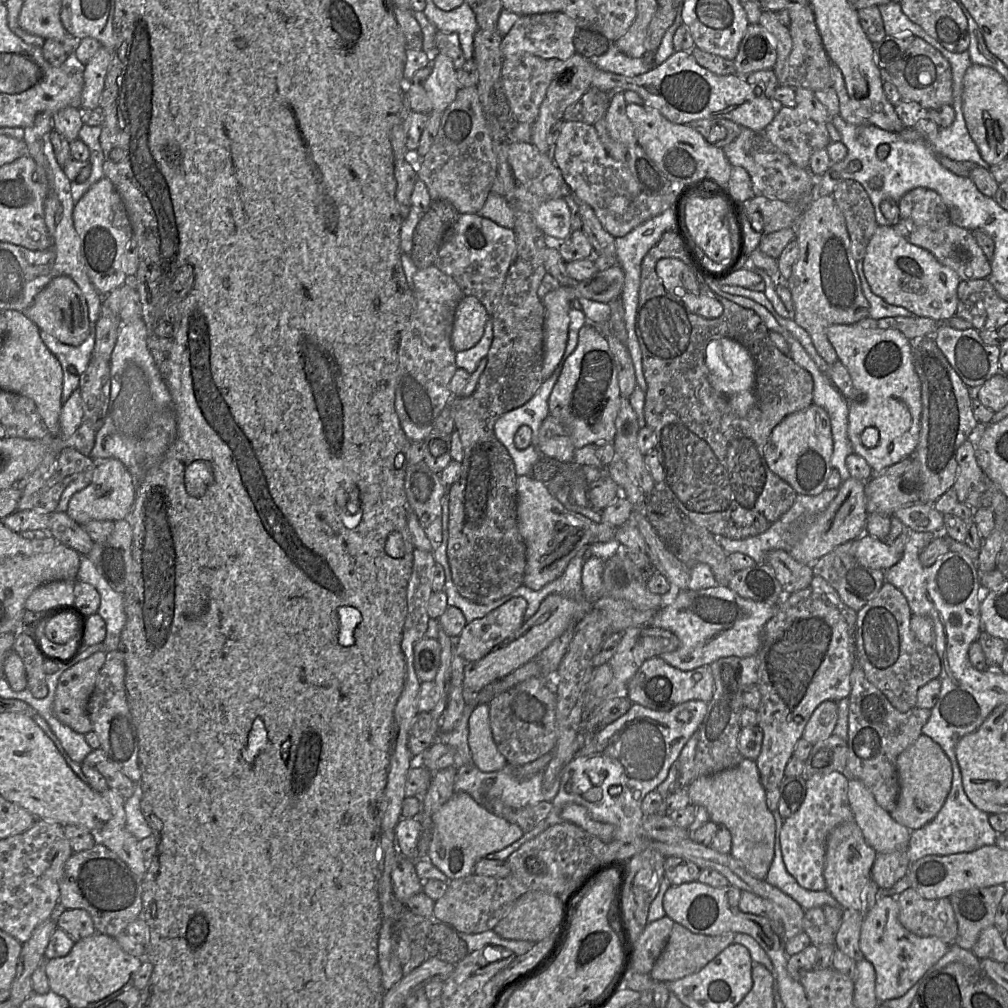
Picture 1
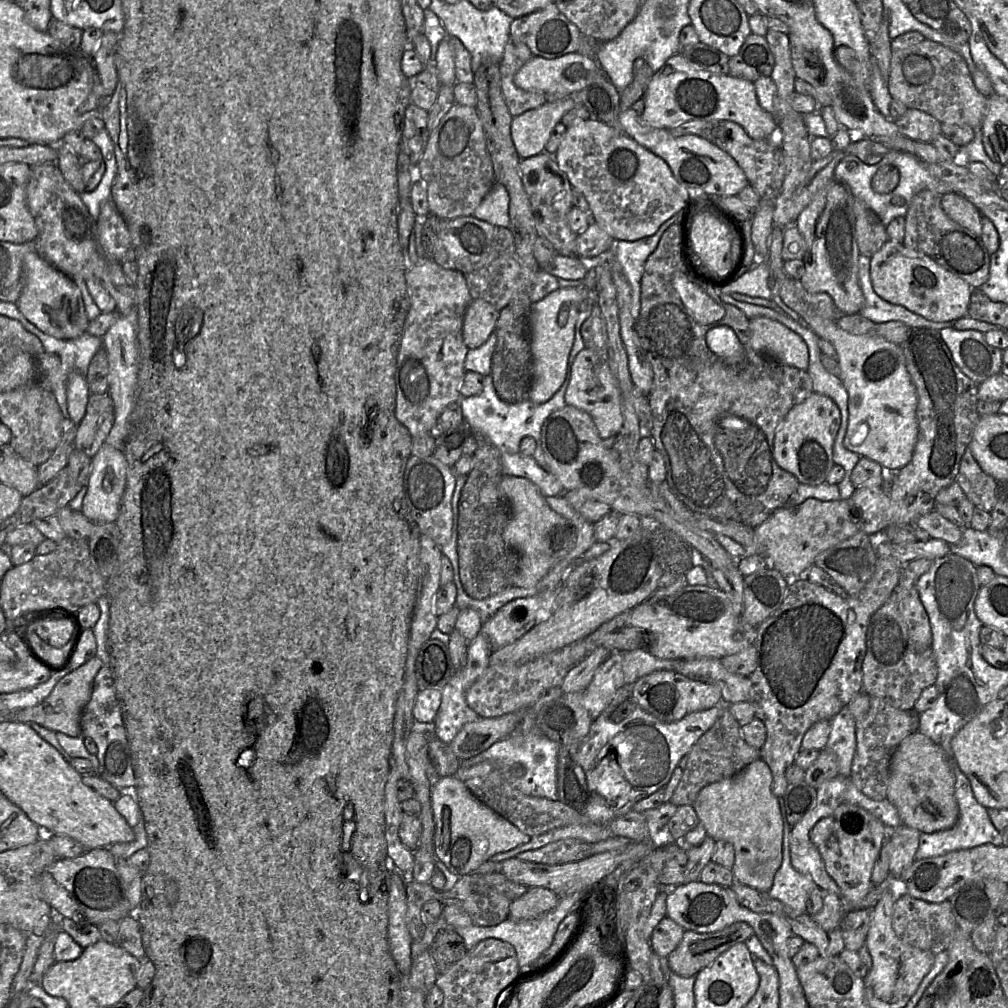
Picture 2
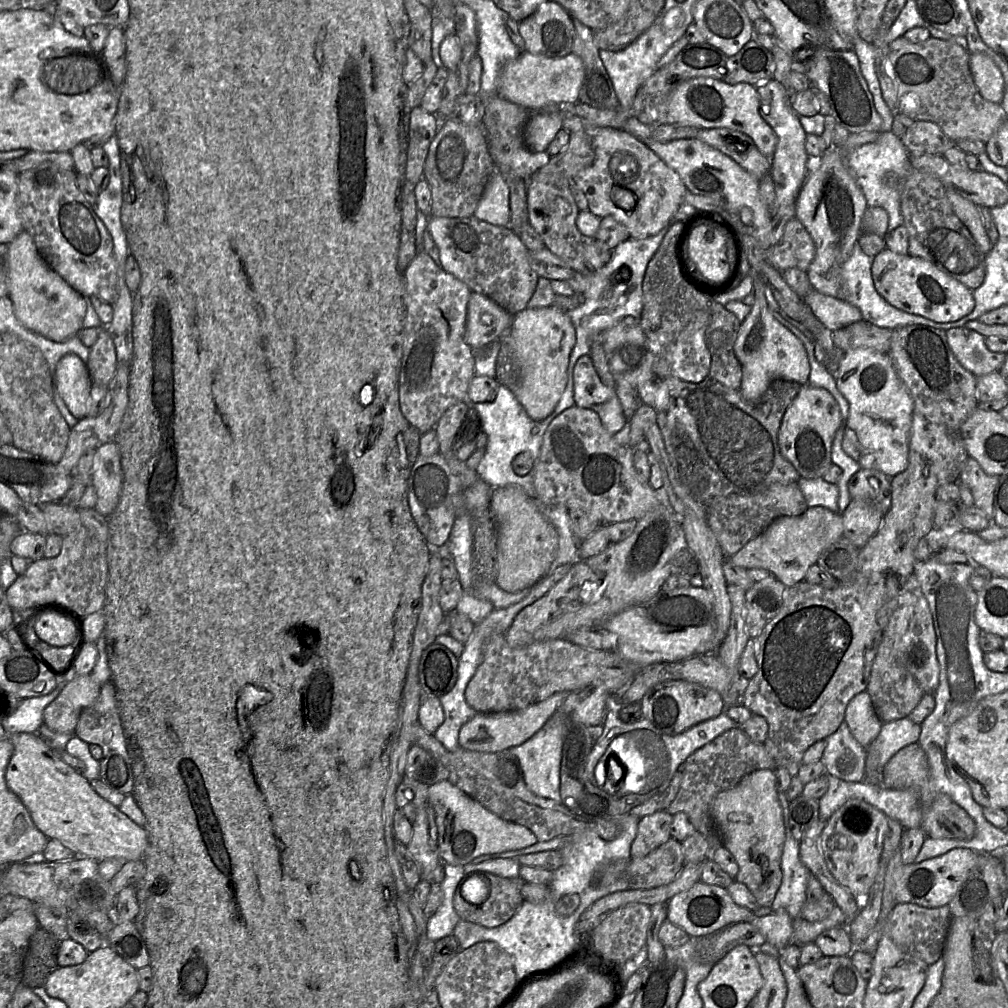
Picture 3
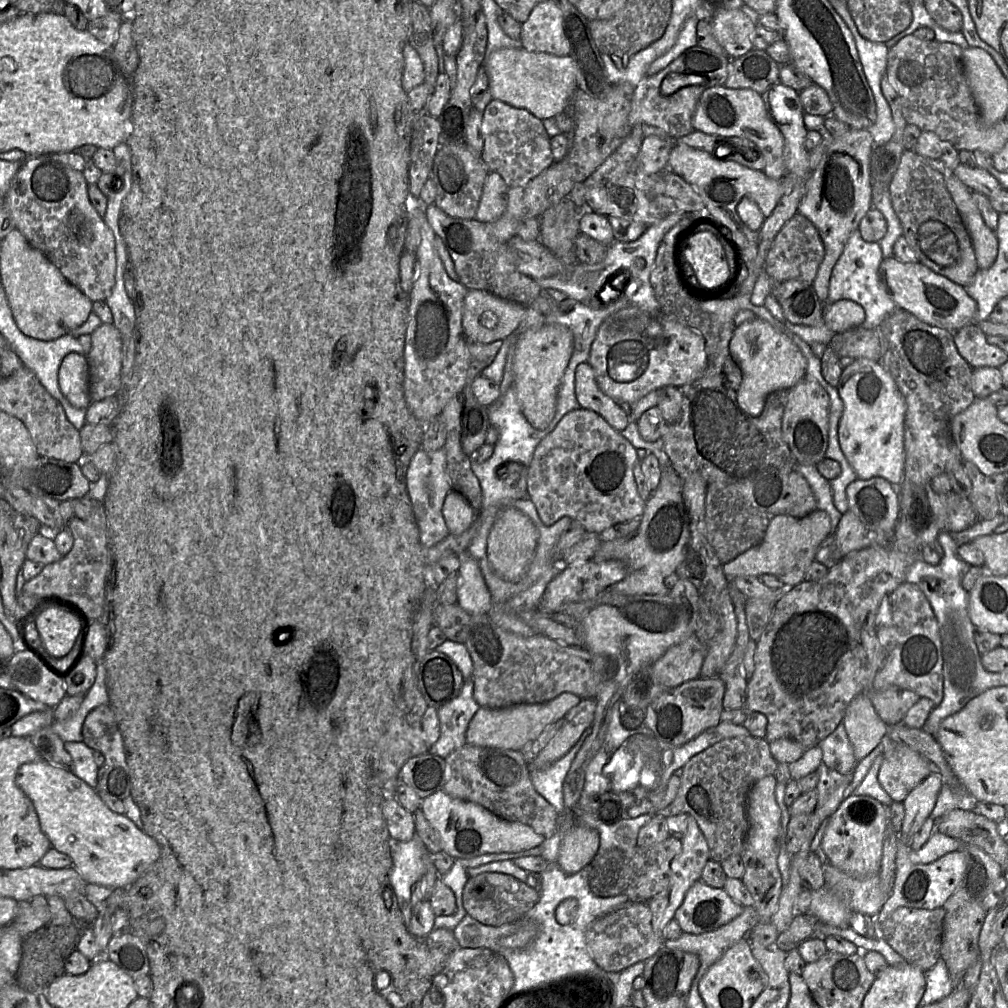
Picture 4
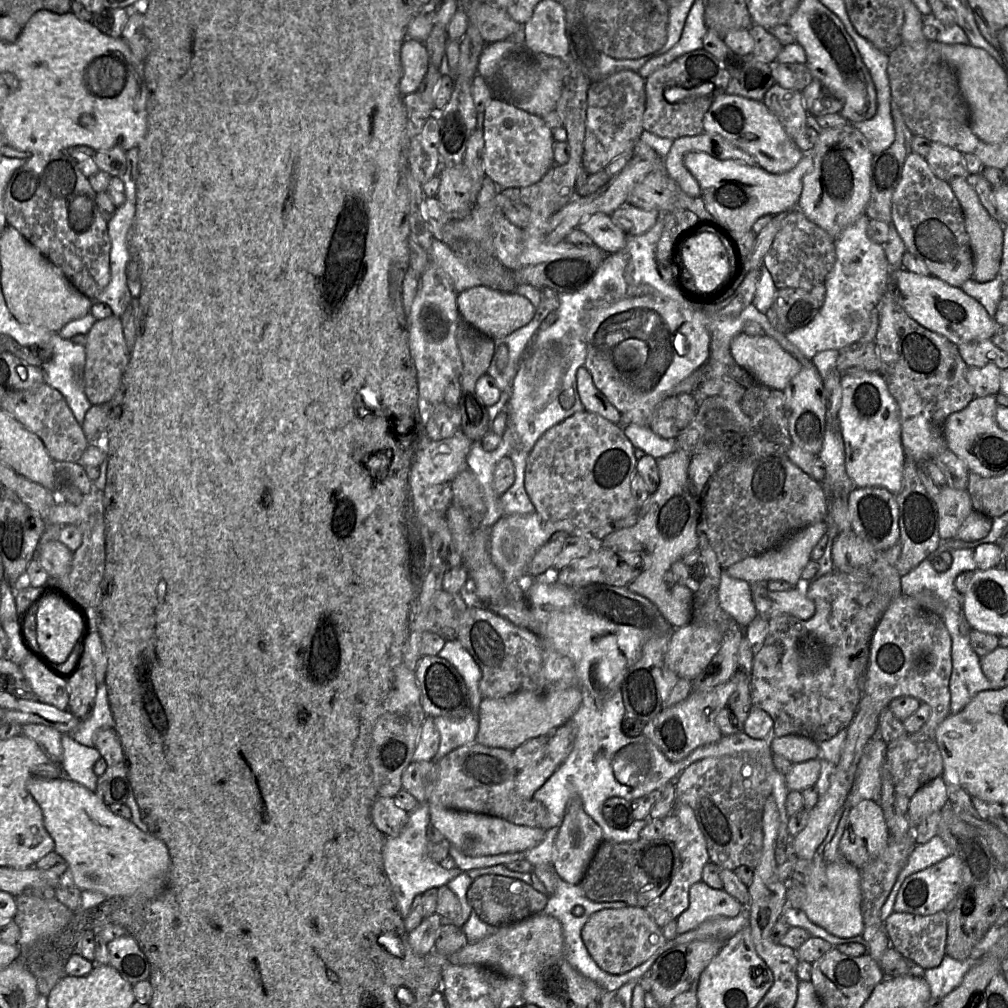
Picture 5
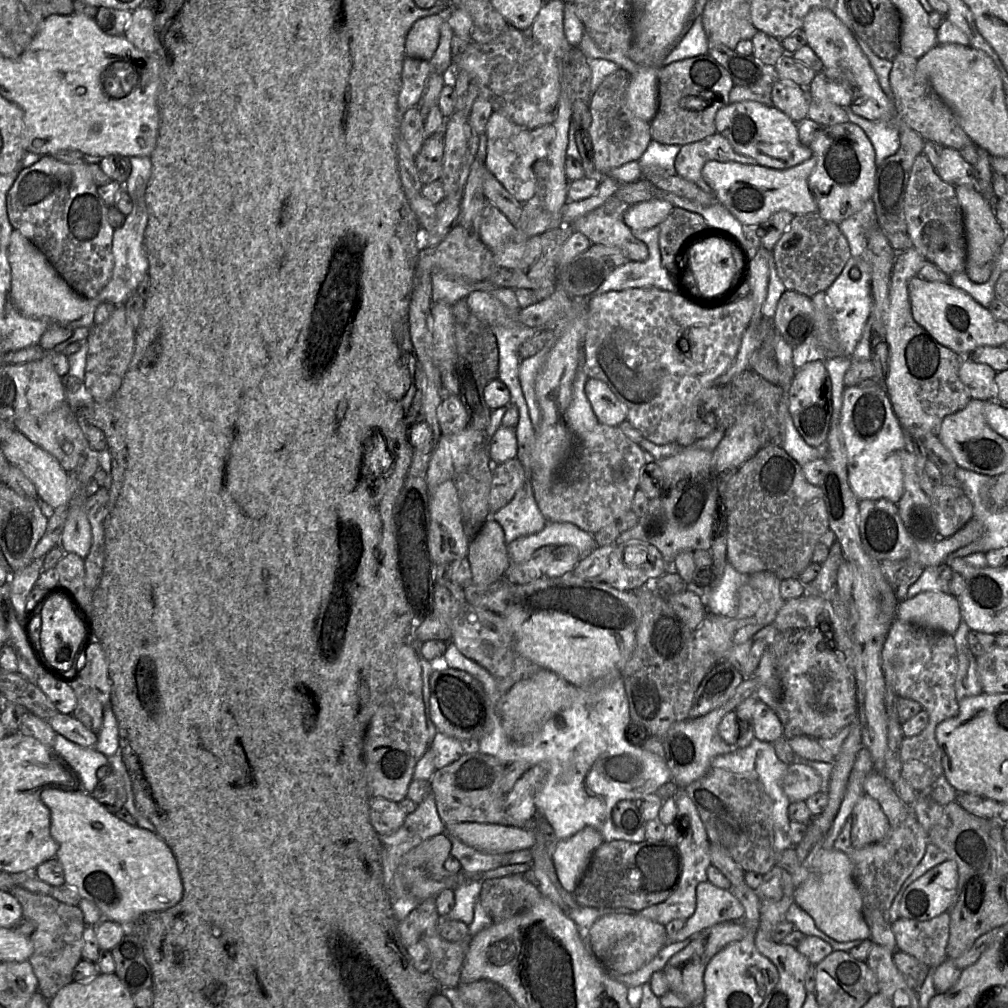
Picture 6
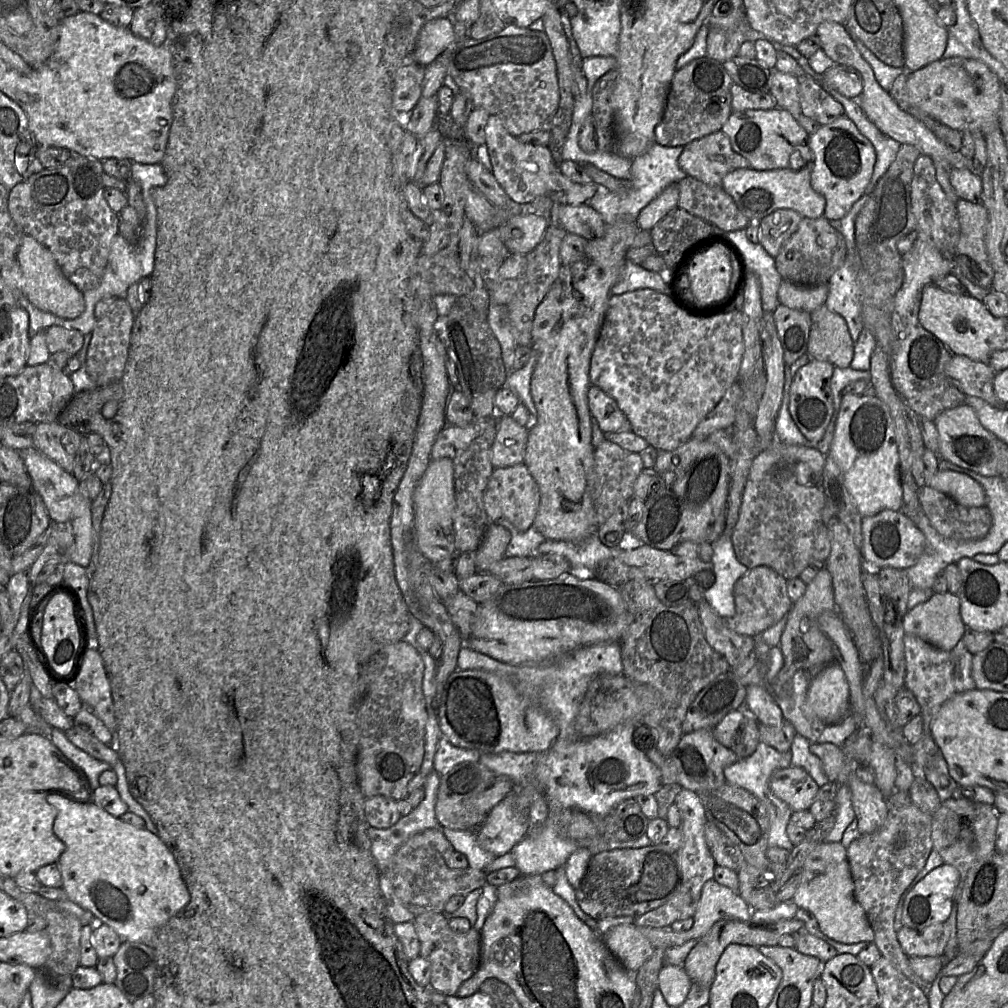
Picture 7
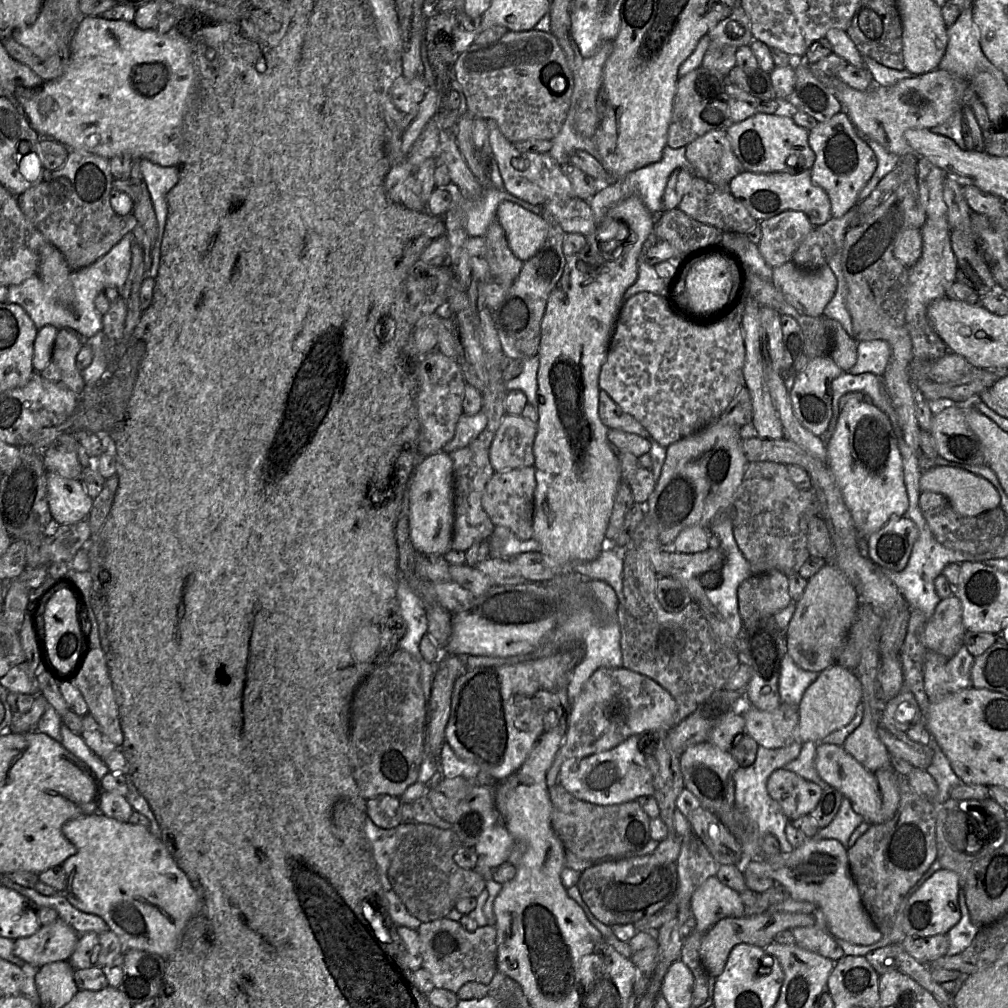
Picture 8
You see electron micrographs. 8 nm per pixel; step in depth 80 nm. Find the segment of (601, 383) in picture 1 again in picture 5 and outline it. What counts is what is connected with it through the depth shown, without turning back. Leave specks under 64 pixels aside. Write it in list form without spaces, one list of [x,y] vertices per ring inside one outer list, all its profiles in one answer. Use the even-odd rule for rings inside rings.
[[[581,366],[576,373],[577,390],[585,411],[621,426],[622,414],[595,386],[590,372]]]

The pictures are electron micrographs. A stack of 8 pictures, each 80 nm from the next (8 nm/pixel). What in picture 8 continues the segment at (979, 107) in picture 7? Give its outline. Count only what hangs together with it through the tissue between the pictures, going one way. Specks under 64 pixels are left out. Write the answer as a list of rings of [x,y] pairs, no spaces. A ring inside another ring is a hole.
[[[937,68],[927,73],[916,75],[912,78],[905,78],[890,86],[873,85],[871,88],[860,91],[856,90],[836,76],[832,76],[834,94],[843,105],[843,110],[859,131],[867,137],[877,141],[888,151],[902,156],[912,151],[904,134],[908,129],[931,129],[946,122],[953,113],[971,101],[978,98],[973,86],[965,79],[962,79],[942,68]]]

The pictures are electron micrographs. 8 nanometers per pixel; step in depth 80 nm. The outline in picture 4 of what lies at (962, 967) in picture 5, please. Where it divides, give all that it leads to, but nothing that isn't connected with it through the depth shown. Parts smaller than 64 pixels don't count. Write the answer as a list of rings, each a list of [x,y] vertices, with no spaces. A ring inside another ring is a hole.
[[[942,957],[934,967],[925,971],[925,976],[927,984],[925,993],[921,999],[921,1006],[942,1000],[957,987],[957,982],[950,975]]]

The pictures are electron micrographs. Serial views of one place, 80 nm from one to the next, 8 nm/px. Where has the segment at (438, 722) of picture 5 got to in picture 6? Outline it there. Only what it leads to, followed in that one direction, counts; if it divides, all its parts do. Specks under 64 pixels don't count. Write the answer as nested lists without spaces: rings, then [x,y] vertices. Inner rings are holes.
[[[437,731],[432,741],[431,748],[434,754],[435,768],[442,769],[465,754],[479,752],[479,740],[455,739]]]

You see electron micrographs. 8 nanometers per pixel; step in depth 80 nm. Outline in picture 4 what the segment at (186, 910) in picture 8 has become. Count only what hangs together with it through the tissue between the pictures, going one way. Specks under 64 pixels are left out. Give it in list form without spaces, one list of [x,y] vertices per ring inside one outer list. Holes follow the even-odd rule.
[[[40,759],[23,764],[15,782],[32,802],[42,832],[59,852],[72,859],[74,867],[87,884],[100,884],[112,889],[125,888],[134,883],[160,857],[161,849],[155,839],[139,829],[127,816],[109,809],[94,788],[77,777],[69,768],[54,766]]]

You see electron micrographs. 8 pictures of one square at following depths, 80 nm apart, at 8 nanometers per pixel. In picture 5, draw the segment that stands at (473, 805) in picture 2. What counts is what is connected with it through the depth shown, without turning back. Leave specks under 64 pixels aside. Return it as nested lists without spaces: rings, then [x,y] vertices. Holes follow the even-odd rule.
[[[428,802],[431,825],[439,830],[461,853],[471,856],[488,856],[508,852],[527,851],[545,837],[545,830],[513,824],[499,817],[440,808]]]

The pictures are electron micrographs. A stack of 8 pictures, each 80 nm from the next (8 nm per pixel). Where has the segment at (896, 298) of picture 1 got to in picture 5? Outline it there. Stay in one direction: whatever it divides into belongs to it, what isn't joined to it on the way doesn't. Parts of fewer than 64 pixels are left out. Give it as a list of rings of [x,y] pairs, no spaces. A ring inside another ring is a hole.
[[[903,267],[892,268],[892,281],[898,293],[898,301],[906,313],[924,328],[947,338],[957,346],[991,340],[999,333],[1001,326],[980,303],[959,287],[953,287],[932,275],[915,274]]]

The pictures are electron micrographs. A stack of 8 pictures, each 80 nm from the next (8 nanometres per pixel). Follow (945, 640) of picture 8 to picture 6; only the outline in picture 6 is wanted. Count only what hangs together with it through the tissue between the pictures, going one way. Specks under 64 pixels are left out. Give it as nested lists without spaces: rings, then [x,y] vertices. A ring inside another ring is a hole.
[[[926,591],[899,602],[898,619],[953,635],[962,620],[959,598],[950,592]]]

